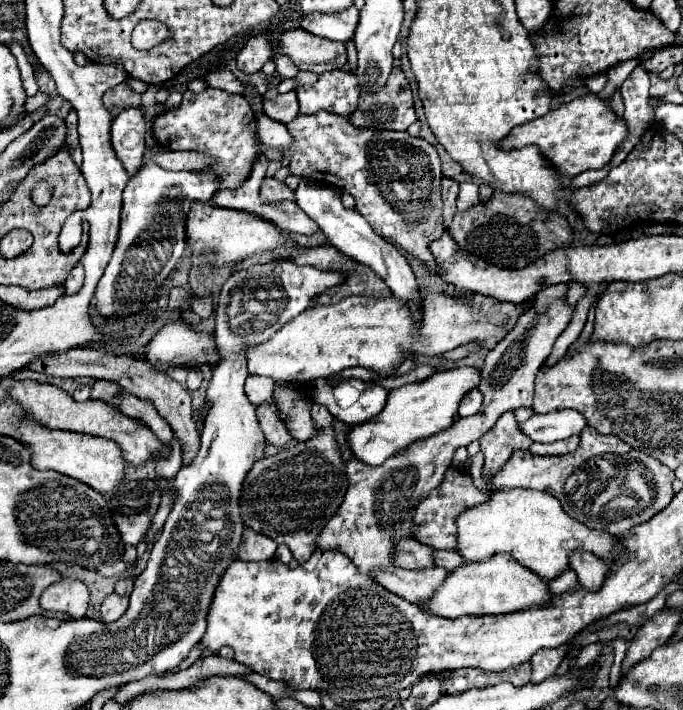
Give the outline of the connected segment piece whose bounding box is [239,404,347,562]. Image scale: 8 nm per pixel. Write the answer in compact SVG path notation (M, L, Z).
M313 404L311 418L317 428L315 436L257 460L243 480L239 498L245 526L273 538L277 544L287 544L297 562L311 558L317 548L315 536L337 512L347 492L347 472L339 444L335 442L333 416L327 408Z

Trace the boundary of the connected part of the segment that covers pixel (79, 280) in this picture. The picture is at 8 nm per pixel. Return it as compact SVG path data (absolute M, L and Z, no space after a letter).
M79 262L79 264L73 268L73 272L67 276L67 280L65 280L65 292L79 292L79 288L83 286L83 278L85 278L83 272L85 272L85 270L83 270L83 264Z

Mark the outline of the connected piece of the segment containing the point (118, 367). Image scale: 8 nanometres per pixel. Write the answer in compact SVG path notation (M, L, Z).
M73 348L73 350L67 350L67 352L55 354L55 356L45 356L43 360L35 360L35 362L31 362L29 368L35 370L35 372L41 372L41 374L49 374L49 376L63 376L63 378L89 376L89 378L95 378L95 380L111 380L111 382L119 384L125 392L153 402L159 416L165 418L171 424L175 436L181 442L183 466L189 466L193 462L193 458L197 456L199 448L201 448L199 430L193 422L193 408L191 408L189 392L179 382L169 378L165 370L159 370L159 368L155 368L155 366L151 366L143 360L137 360L131 354L117 356L117 354L107 354L107 352L91 350L91 348Z

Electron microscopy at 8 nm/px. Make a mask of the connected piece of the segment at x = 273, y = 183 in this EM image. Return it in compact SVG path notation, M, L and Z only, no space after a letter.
M265 178L261 184L263 200L293 200L293 190L289 190L283 182L275 178Z

